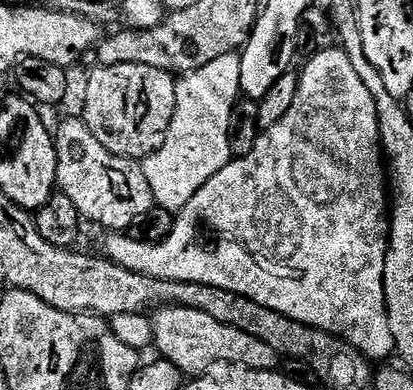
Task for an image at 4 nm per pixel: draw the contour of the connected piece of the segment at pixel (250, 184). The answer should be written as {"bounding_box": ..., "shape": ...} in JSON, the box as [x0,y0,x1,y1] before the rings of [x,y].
{"bounding_box":[101,48,394,363],"shape":[[[345,48],[322,49],[309,58],[310,61],[300,69],[299,89],[292,102],[292,107],[285,112],[275,126],[261,130],[256,139],[256,147],[246,157],[235,157],[223,169],[216,171],[196,195],[183,209],[176,214],[174,226],[170,234],[162,241],[138,241],[129,232],[110,231],[105,234],[101,252],[107,261],[116,263],[128,271],[143,273],[156,279],[172,279],[184,283],[208,283],[208,287],[224,287],[224,291],[236,291],[236,295],[244,295],[252,299],[252,303],[260,303],[260,307],[268,307],[272,311],[280,311],[280,315],[288,315],[288,319],[296,319],[296,323],[304,323],[308,327],[316,327],[320,331],[328,331],[349,345],[361,351],[371,362],[377,363],[385,357],[394,357],[394,336],[392,323],[388,319],[386,292],[384,291],[384,263],[386,253],[390,250],[390,205],[388,204],[388,165],[384,160],[380,123],[376,111],[376,99],[372,99],[372,91],[364,87],[364,79],[352,67],[350,57]]]}

